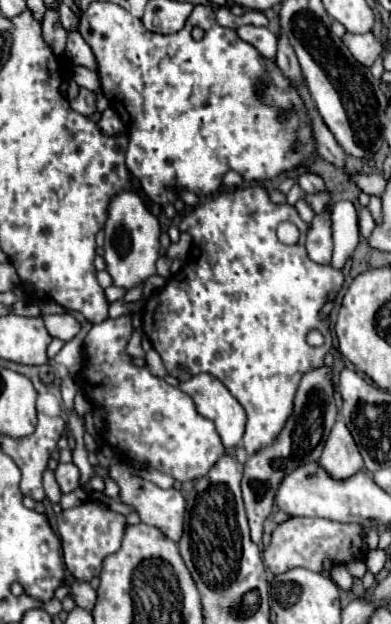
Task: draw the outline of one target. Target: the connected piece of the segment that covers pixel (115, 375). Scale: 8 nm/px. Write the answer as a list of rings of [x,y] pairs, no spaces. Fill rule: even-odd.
[[[121,315],[93,325],[83,343],[89,365],[81,371],[81,385],[89,401],[107,411],[105,441],[119,455],[137,459],[173,479],[195,481],[205,477],[225,453],[213,421],[201,417],[191,397],[181,389],[151,375],[147,367],[131,365],[131,357],[125,353],[131,333],[131,317]]]

